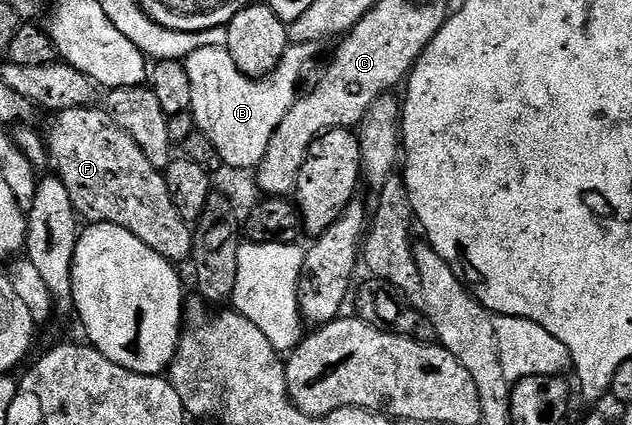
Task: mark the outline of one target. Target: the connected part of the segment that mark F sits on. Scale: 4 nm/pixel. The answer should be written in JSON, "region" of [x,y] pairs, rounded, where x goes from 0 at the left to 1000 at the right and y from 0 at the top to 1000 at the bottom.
{"region":[[[131,247],[122,256],[106,256],[84,273],[82,296],[73,313],[81,395],[87,414],[104,435],[111,454],[111,473],[122,504],[139,525],[174,525],[187,534],[199,534],[206,553],[225,562],[231,581],[250,591],[264,614],[274,619],[296,616],[304,600],[305,532],[282,506],[282,487],[275,487],[275,468],[269,468],[269,449],[263,440],[258,405],[225,365],[225,346],[177,287],[169,254],[152,256],[146,247]]]}

